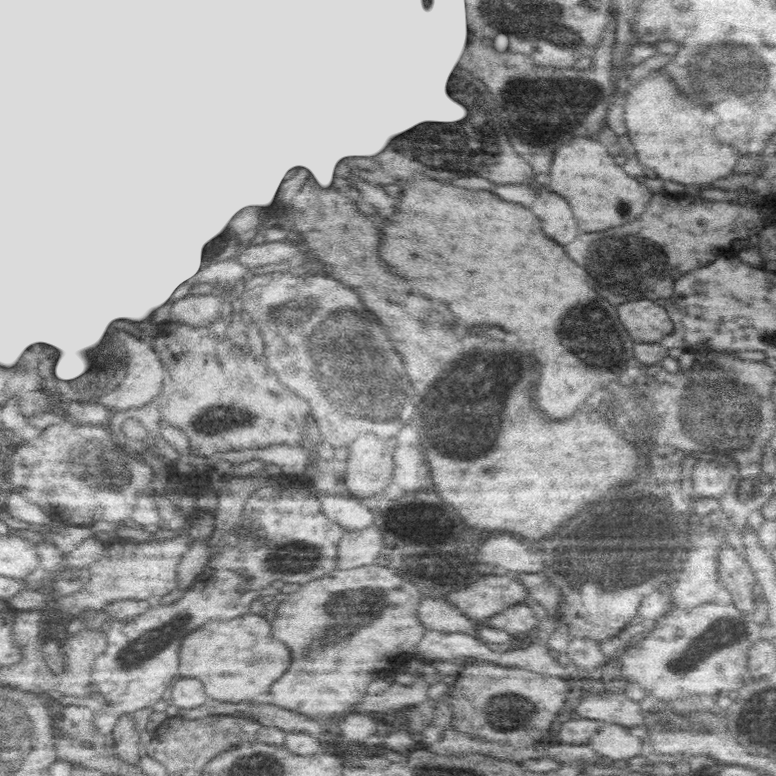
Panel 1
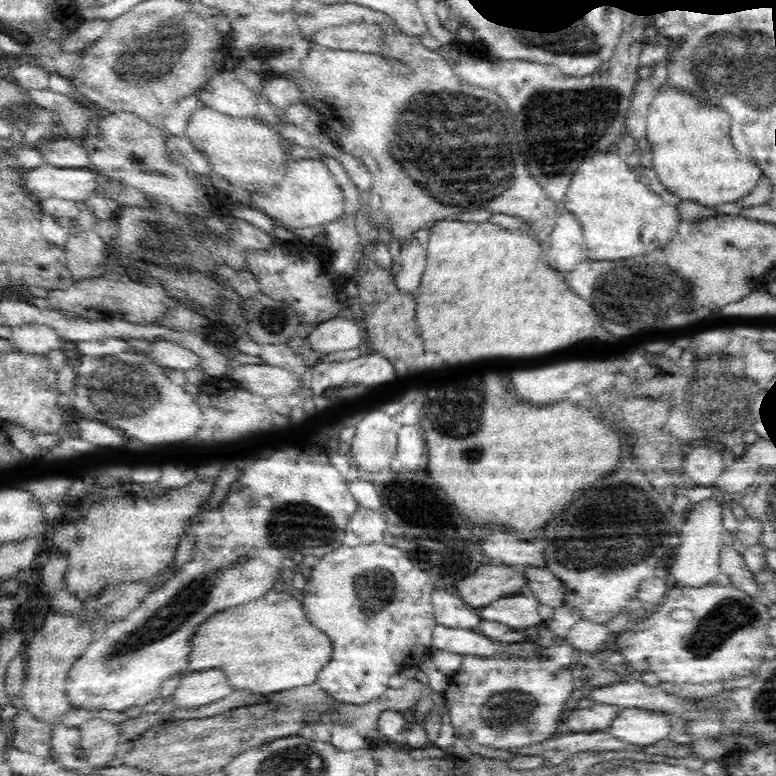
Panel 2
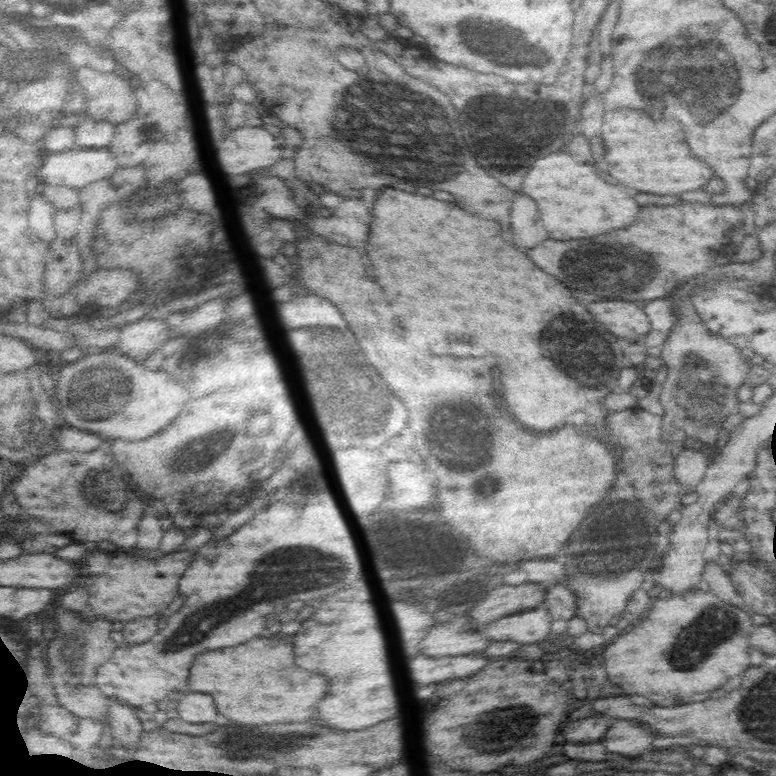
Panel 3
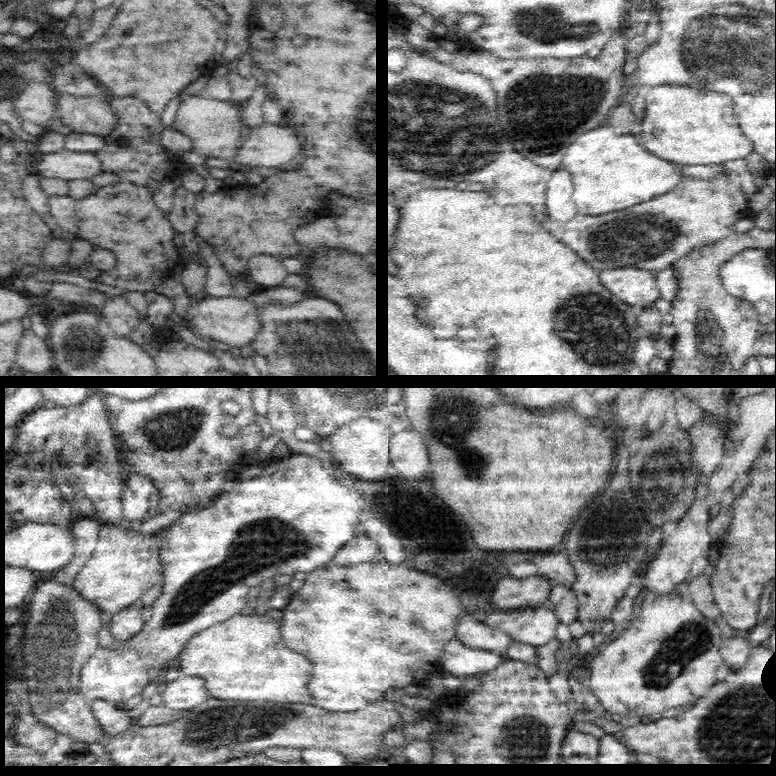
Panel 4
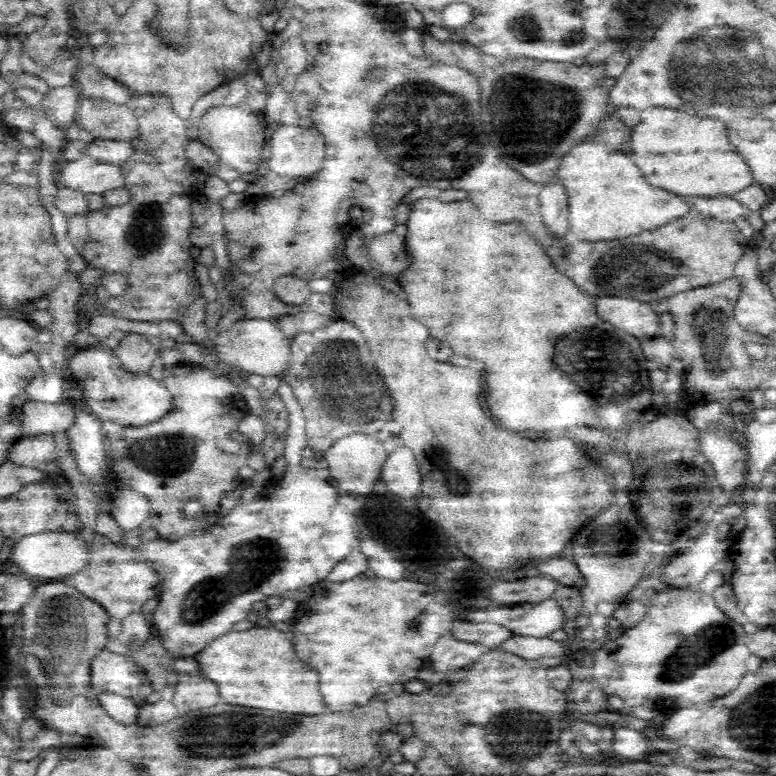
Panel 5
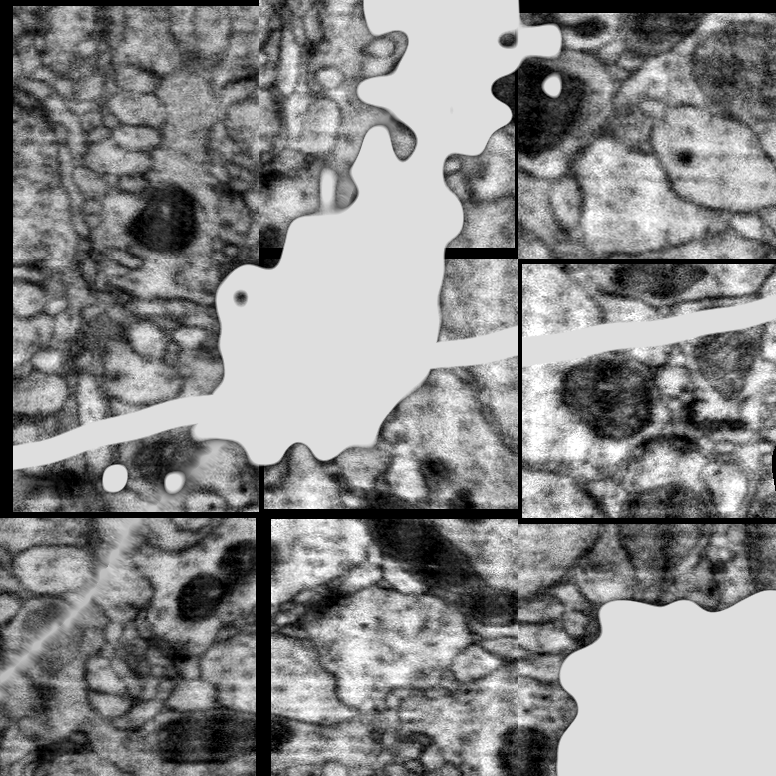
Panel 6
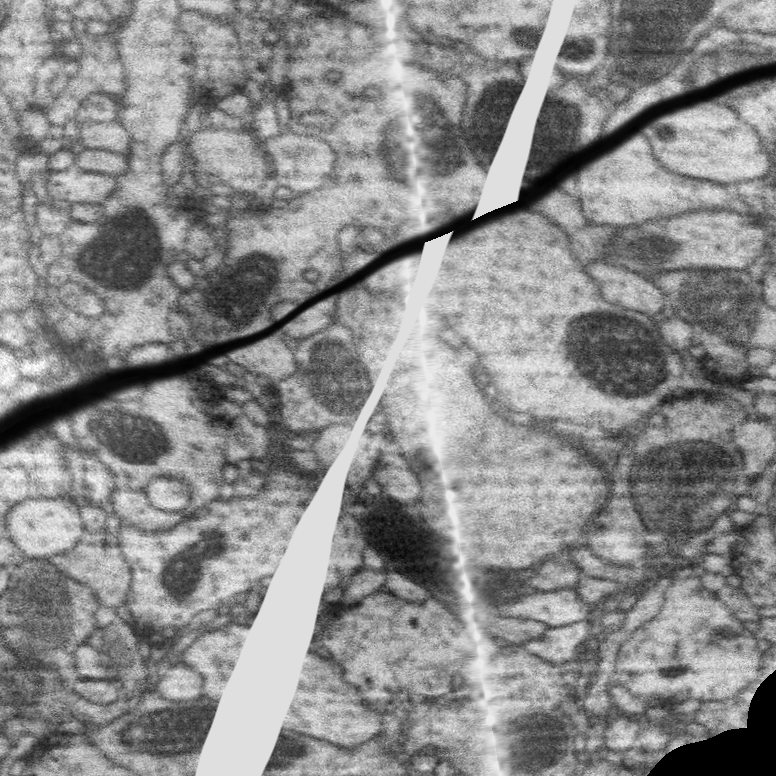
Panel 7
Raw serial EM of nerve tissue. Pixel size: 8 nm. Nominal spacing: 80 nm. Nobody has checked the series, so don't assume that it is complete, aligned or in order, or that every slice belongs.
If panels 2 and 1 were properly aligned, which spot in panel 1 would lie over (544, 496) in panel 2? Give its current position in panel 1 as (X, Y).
(555, 508)

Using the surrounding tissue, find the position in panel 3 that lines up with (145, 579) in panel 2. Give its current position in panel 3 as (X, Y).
(154, 614)

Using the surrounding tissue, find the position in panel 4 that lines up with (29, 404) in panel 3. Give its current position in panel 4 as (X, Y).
(19, 350)

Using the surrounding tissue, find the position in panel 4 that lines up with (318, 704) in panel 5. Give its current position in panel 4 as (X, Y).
(314, 697)

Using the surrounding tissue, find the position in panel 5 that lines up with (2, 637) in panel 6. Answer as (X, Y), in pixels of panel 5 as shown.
(15, 626)

